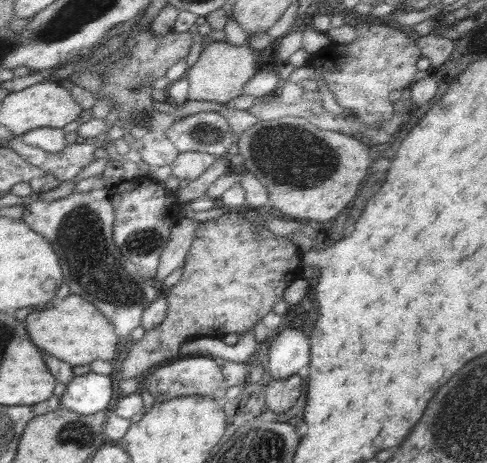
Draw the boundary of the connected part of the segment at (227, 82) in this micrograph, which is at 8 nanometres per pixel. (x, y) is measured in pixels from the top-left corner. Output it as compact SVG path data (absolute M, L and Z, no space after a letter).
M225 40L203 42L197 61L185 72L188 82L187 100L208 100L225 104L240 95L242 86L261 67L259 53L246 45L231 45Z

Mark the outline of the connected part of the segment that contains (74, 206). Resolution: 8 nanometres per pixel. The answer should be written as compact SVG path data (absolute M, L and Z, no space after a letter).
M98 184L89 192L71 192L59 200L31 201L23 208L21 221L33 232L47 238L69 290L91 302L101 316L113 324L115 336L126 337L140 325L143 310L162 293L162 288L139 276L136 267L114 246L113 206L108 190L109 187Z

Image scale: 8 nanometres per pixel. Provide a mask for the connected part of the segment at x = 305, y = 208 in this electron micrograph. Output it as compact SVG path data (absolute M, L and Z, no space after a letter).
M282 116L278 119L257 121L238 136L238 154L243 158L242 168L264 186L269 198L269 209L276 209L289 218L309 218L327 222L335 218L357 194L359 182L369 168L369 152L360 140L317 128L303 117Z

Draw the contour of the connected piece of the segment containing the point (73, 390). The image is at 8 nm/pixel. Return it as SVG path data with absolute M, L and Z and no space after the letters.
M89 371L74 376L66 385L60 396L60 407L80 415L90 415L105 409L111 400L111 378L109 375Z

